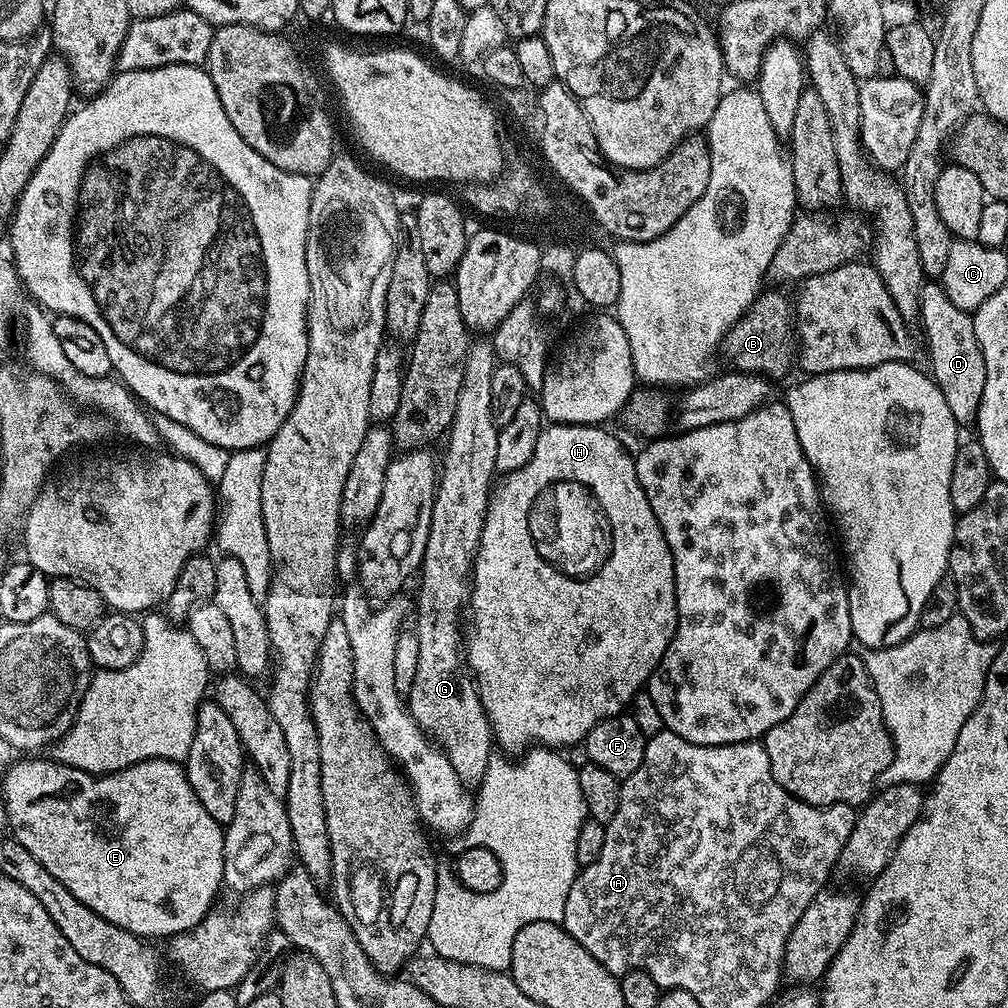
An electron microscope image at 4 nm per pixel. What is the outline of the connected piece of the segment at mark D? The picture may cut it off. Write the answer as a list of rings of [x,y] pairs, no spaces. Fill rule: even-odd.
[[[928,282],[920,290],[919,327],[924,327],[928,339],[928,360],[932,363],[930,375],[935,380],[950,414],[954,414],[957,425],[975,425],[978,406],[982,402],[982,389],[986,386],[986,362],[978,346],[972,316],[958,310],[950,298],[946,298],[943,287],[936,282]]]

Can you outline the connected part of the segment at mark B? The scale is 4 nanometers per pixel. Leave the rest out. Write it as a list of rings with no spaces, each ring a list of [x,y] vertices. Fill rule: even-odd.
[[[761,291],[749,311],[744,313],[727,332],[722,341],[722,356],[729,360],[737,372],[752,372],[756,376],[784,376],[798,360],[798,344],[794,339],[794,304],[783,296],[783,291]]]

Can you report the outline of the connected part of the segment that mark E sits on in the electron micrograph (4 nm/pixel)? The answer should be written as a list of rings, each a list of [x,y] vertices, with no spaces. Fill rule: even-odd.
[[[20,758],[2,777],[2,784],[4,784],[2,802],[8,811],[8,826],[14,839],[22,846],[26,846],[26,850],[30,850],[30,854],[34,854],[34,858],[42,862],[42,866],[46,866],[46,870],[50,870],[50,874],[54,874],[54,878],[58,878],[58,882],[62,882],[62,886],[66,886],[66,890],[70,890],[70,894],[74,894],[74,898],[78,898],[82,906],[90,906],[90,910],[106,918],[106,922],[112,922],[114,926],[141,938],[152,938],[148,936],[171,938],[179,936],[182,932],[190,932],[193,928],[199,928],[200,923],[213,911],[212,899],[215,898],[216,891],[221,891],[224,878],[224,828],[218,822],[214,822],[210,814],[206,814],[206,809],[202,807],[202,802],[198,802],[190,786],[187,771],[177,761],[143,760],[121,772],[112,772],[108,776],[91,776],[89,772],[57,764],[51,758],[45,760]]]

